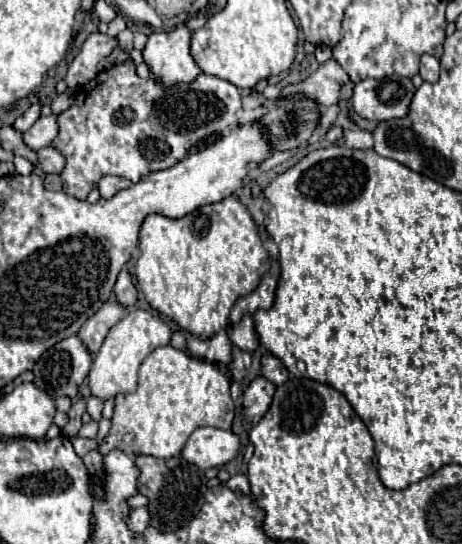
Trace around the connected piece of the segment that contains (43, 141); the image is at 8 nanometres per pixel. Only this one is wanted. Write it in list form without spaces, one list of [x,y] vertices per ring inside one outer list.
[[[49,115],[49,117],[39,117],[31,129],[27,129],[23,133],[23,141],[27,147],[31,147],[33,151],[39,151],[41,147],[47,147],[53,143],[55,133],[59,131],[57,127],[57,117]]]

